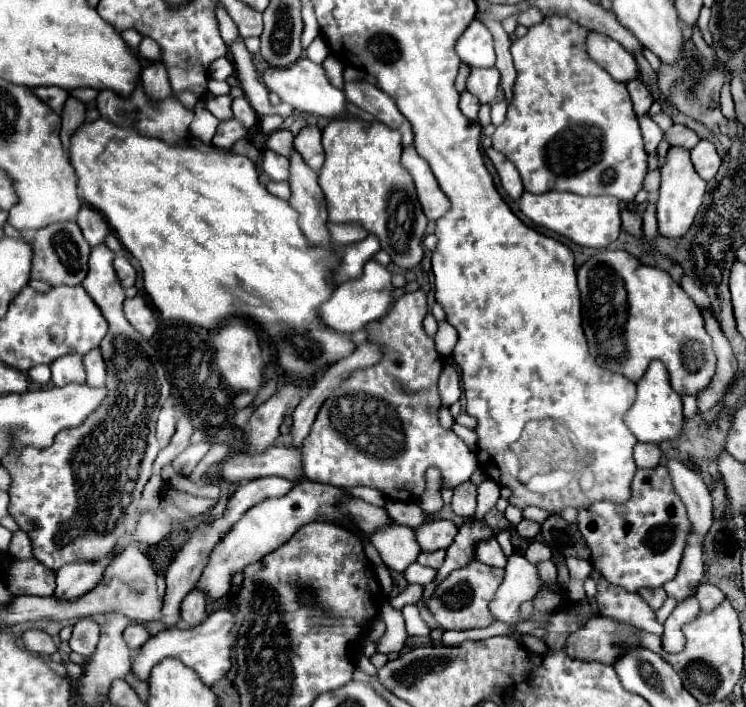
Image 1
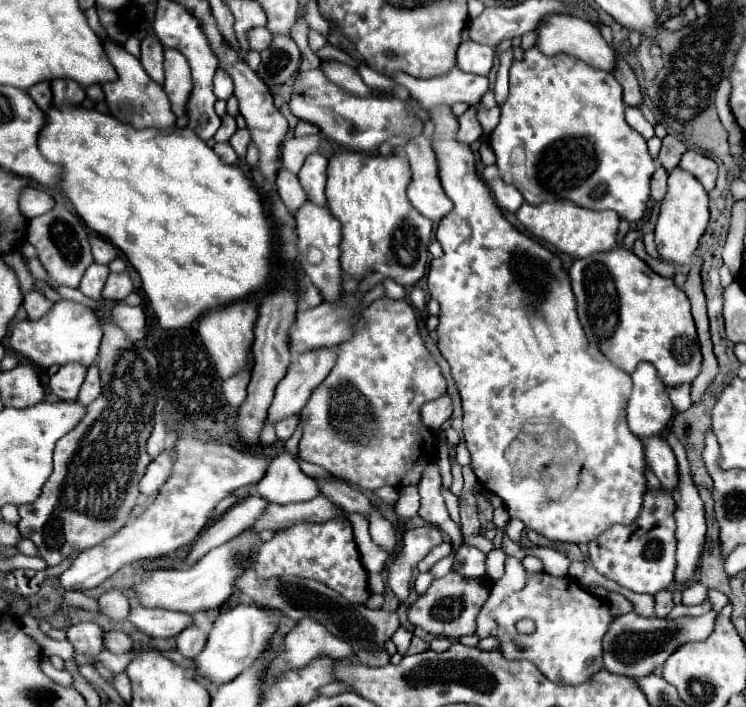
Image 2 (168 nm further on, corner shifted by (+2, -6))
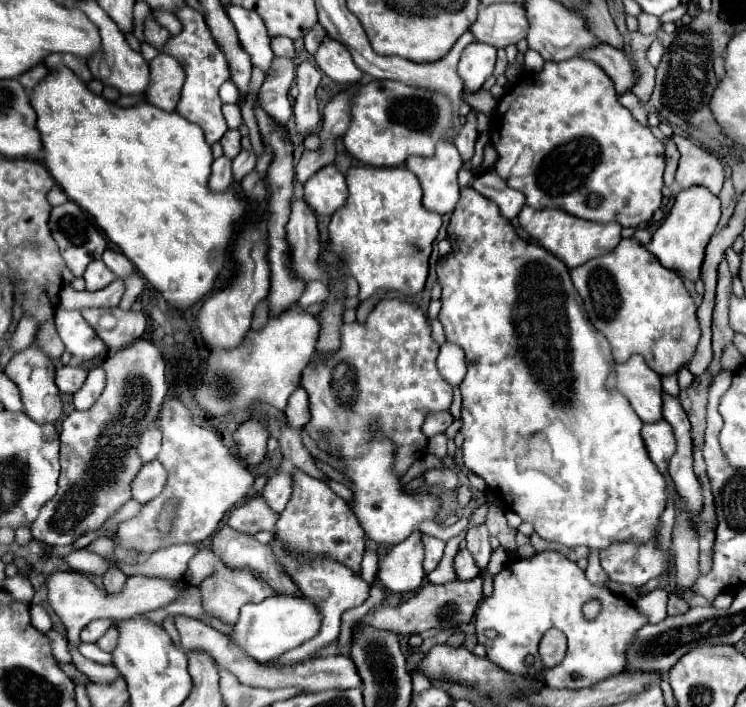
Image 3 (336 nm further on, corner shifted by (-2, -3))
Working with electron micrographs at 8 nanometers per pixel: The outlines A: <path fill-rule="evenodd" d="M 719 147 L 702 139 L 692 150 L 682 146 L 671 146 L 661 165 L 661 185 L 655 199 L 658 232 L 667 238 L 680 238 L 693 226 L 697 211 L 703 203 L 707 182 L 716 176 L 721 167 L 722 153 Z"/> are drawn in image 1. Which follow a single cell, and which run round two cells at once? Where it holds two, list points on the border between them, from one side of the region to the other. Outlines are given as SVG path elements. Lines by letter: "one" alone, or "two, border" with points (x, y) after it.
A: two, border (690, 150), (689, 157), (693, 169), (707, 181)

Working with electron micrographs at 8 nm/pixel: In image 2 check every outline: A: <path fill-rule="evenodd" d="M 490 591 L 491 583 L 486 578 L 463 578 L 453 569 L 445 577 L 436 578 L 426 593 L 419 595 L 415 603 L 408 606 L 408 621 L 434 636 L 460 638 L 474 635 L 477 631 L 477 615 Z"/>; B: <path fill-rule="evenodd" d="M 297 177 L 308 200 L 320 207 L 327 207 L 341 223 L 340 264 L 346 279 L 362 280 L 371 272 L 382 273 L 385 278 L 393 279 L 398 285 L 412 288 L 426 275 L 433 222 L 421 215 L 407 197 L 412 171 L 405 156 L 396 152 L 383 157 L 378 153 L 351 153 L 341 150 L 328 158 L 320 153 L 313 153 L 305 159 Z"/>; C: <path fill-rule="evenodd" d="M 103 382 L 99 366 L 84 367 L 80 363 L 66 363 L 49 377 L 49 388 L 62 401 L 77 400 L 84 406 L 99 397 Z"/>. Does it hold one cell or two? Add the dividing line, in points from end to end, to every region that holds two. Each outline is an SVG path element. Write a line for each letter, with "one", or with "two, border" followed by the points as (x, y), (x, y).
A: one
B: two, border (329, 158), (324, 187), (327, 206)
C: two, border (87, 368), (76, 397), (77, 399)

